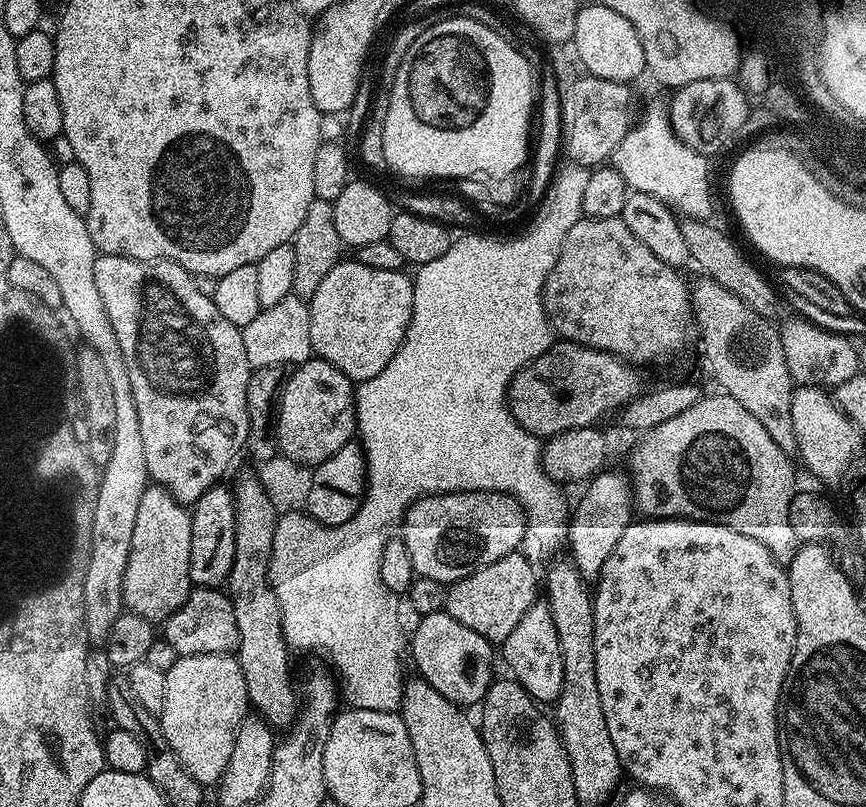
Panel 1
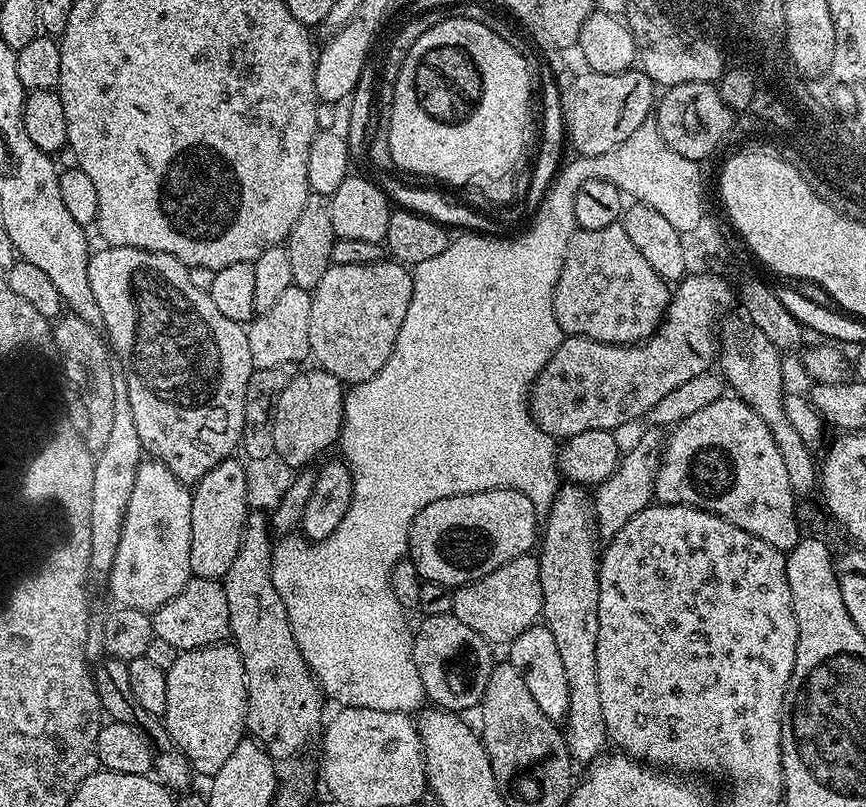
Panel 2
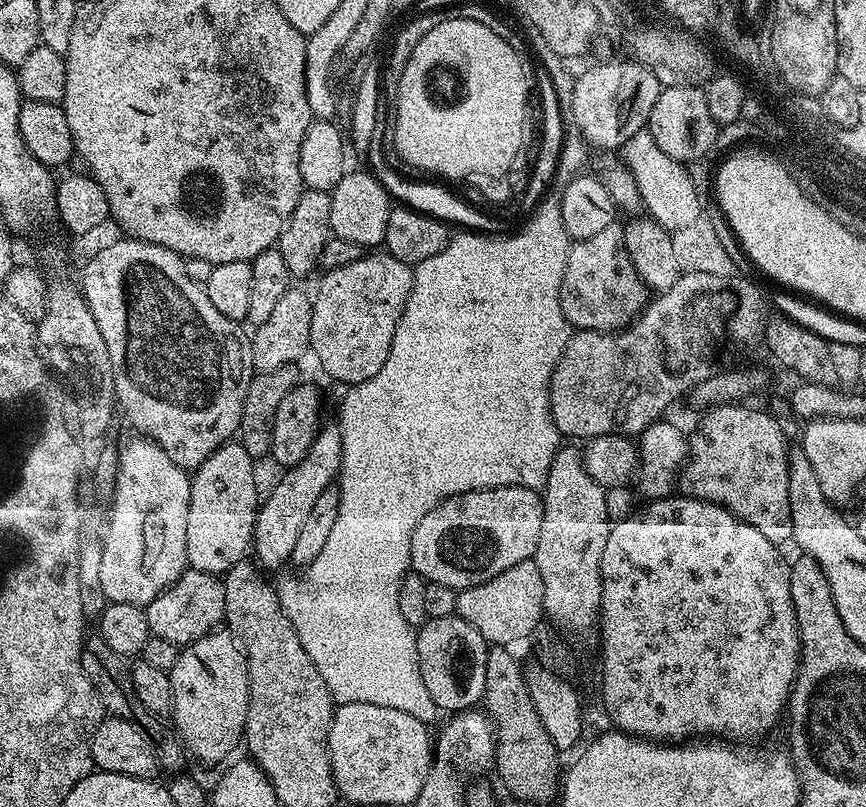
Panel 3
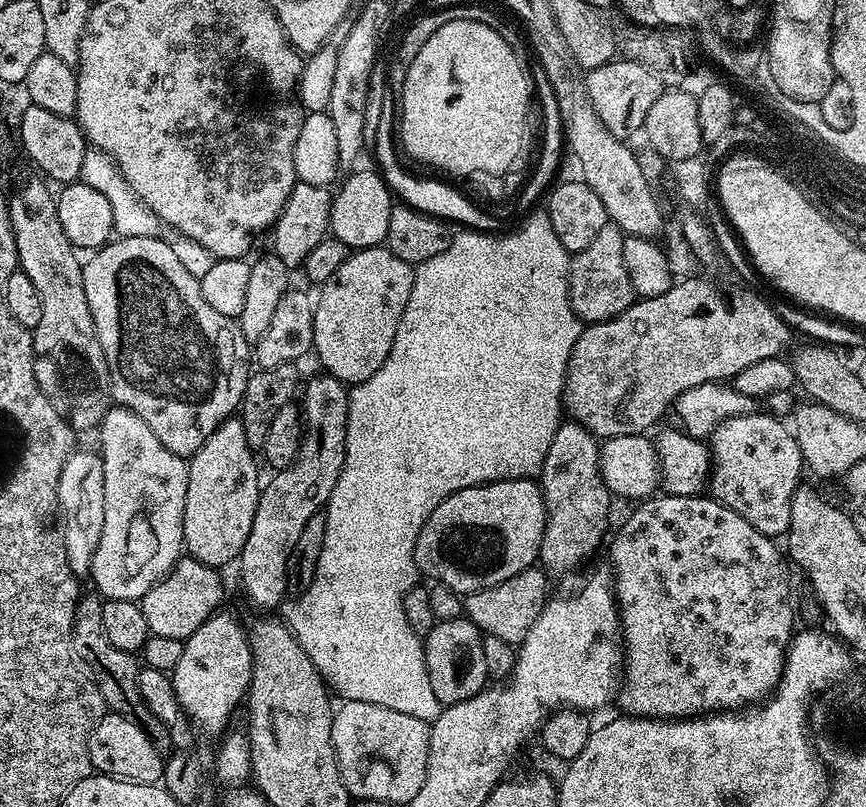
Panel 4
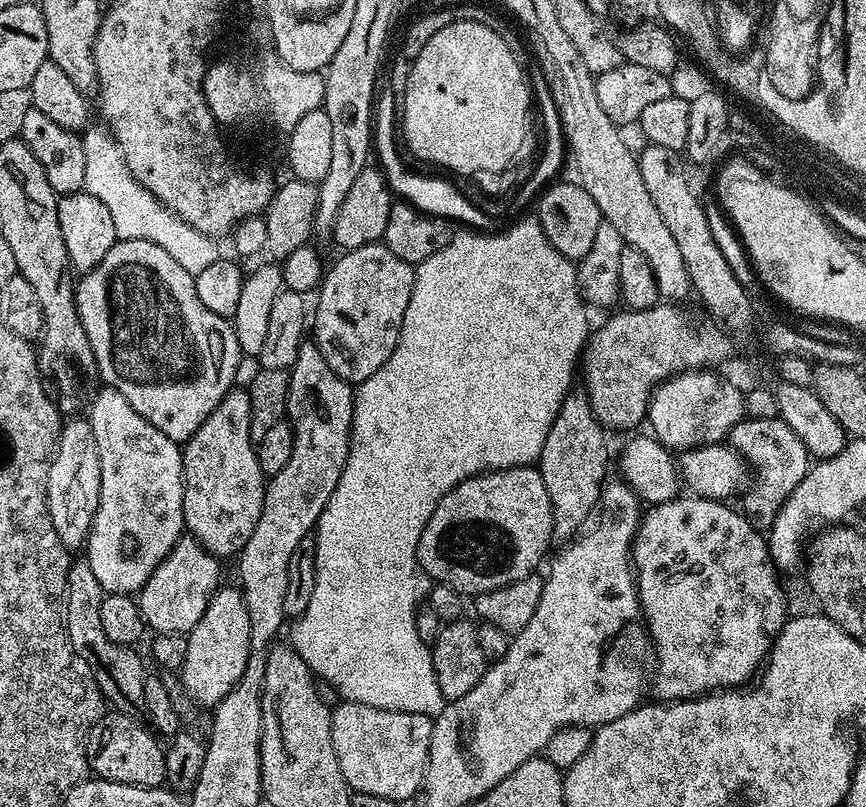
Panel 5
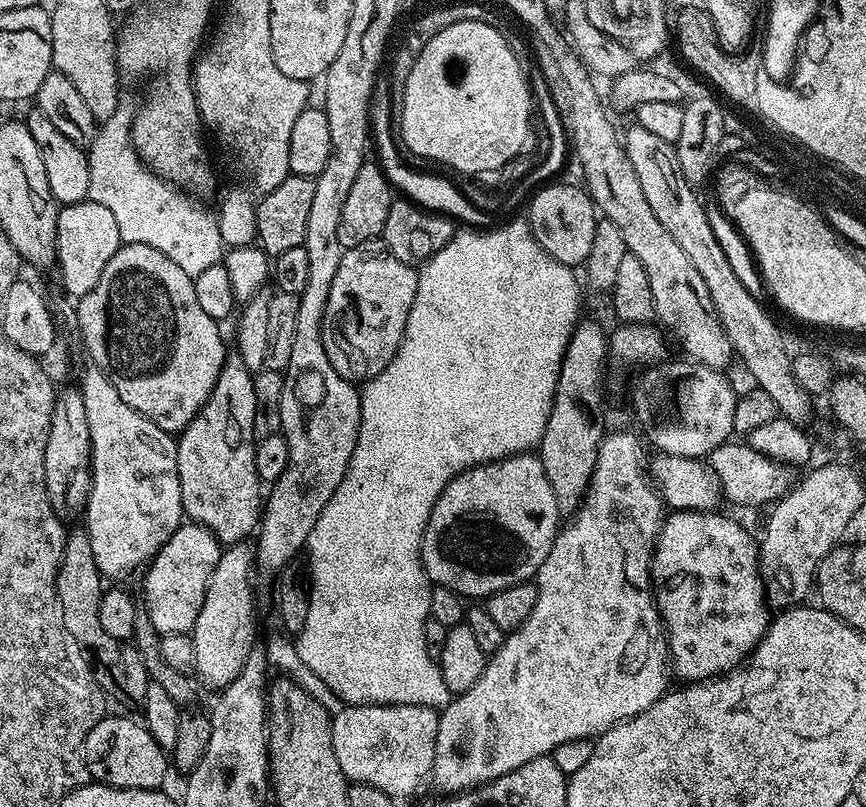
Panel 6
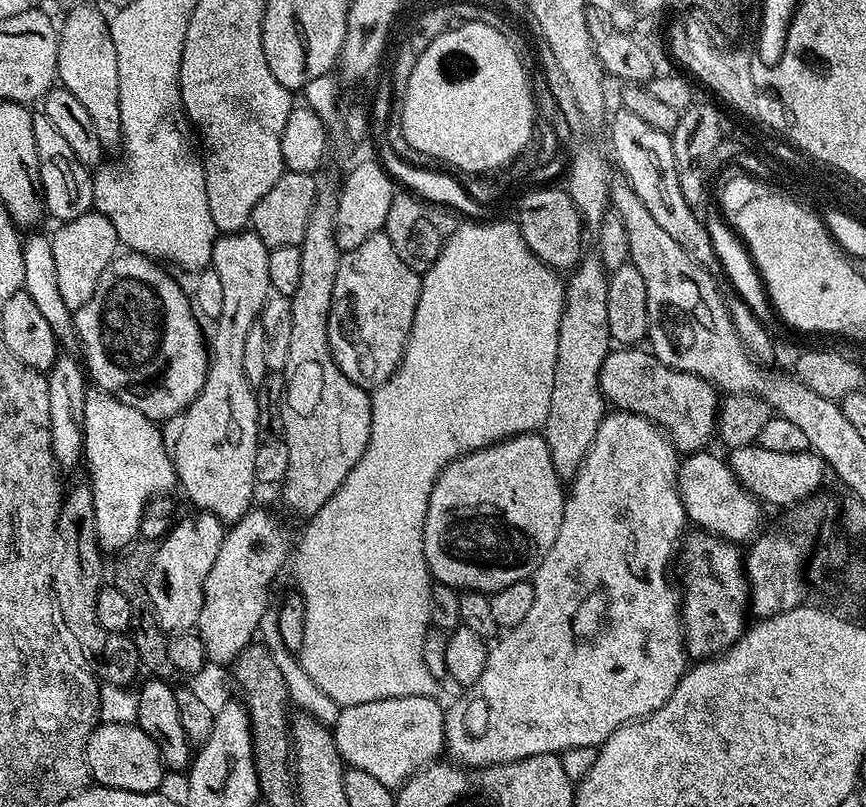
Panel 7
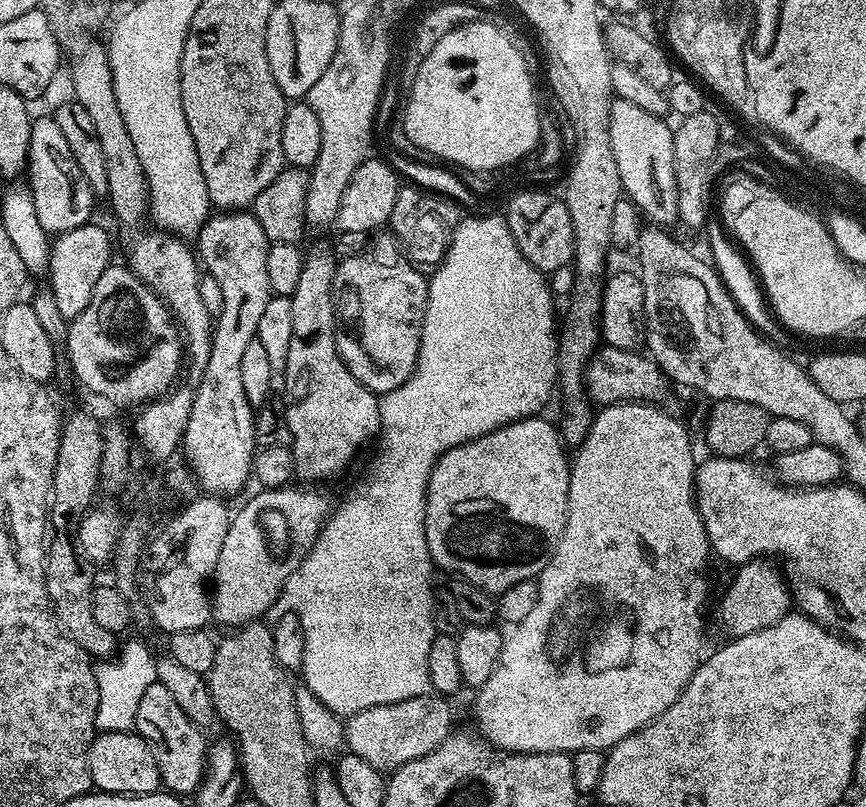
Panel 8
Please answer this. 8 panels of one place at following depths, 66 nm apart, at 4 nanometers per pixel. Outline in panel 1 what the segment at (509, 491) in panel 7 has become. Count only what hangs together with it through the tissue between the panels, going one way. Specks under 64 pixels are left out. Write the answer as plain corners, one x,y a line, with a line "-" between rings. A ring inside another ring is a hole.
442,492
434,496
423,496
422,499
415,500
408,507
408,513
402,521
402,539
406,550
410,550
410,562
414,562
414,570
417,576
434,578
438,582
450,585
455,580
461,580
470,574
474,574
474,570
482,570
482,566
490,566
490,562
498,562
498,558
506,558
506,554
517,551
526,540
526,517
519,502
506,492

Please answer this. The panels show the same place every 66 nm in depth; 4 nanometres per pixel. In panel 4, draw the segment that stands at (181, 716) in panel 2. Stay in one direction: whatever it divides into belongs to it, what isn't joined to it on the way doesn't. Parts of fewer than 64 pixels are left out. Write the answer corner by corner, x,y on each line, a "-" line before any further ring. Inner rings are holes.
224,611
215,612
209,620
202,622
202,626
198,626
198,630
194,630
194,634
188,636
184,641
182,658
176,669
170,673
183,715
187,719
189,716
202,731
209,732
212,736
217,735
216,737
229,727
227,724
231,722
236,707
239,704
241,707
242,701
247,697
248,683
252,681
252,647
248,645
245,625
243,623
240,625
230,613

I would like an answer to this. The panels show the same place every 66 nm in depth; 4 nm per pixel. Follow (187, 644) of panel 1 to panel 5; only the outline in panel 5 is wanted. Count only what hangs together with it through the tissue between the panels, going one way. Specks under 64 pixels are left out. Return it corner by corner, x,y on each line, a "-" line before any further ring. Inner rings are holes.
191,538
179,540
138,593
145,625
153,633
183,636
191,632
194,626
198,626
202,614
206,614
206,606
221,583
220,564
221,561
211,556
198,541

